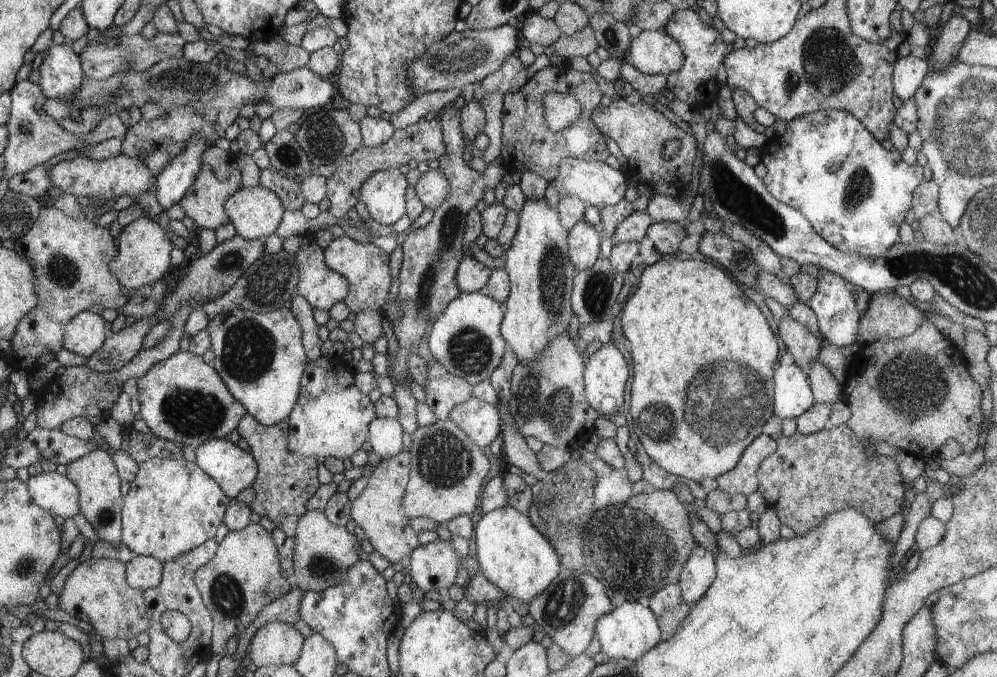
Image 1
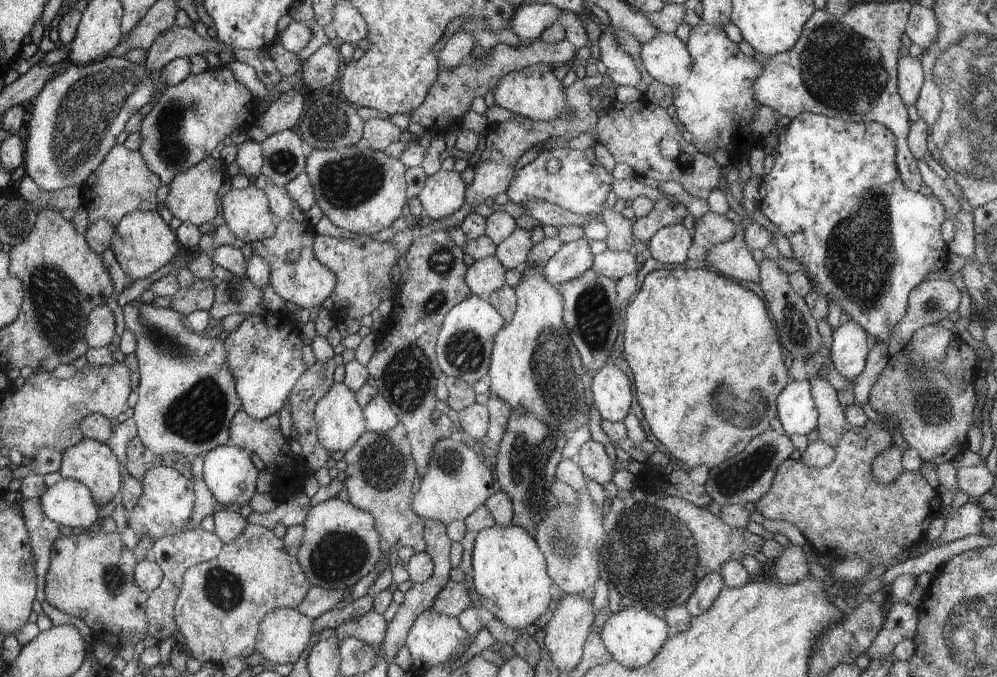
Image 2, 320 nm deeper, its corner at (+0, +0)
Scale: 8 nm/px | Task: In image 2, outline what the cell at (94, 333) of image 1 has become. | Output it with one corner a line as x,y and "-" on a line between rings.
102,304
88,316
84,326
87,344
92,348
108,347
114,338
114,328
114,312
106,304

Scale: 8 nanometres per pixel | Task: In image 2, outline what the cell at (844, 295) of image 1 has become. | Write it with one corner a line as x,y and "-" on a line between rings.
842,317
840,326
832,330
830,359
834,368
848,380
855,380
864,372
872,341
852,318

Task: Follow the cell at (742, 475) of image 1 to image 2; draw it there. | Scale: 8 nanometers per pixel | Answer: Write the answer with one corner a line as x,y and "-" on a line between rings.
770,428
752,438
742,452
709,470
709,478
705,484
706,493
712,501
721,506
724,504
745,506
748,503
756,503
770,490
772,480
776,476
776,468
784,460
791,459
794,450
792,438
786,434
778,434

